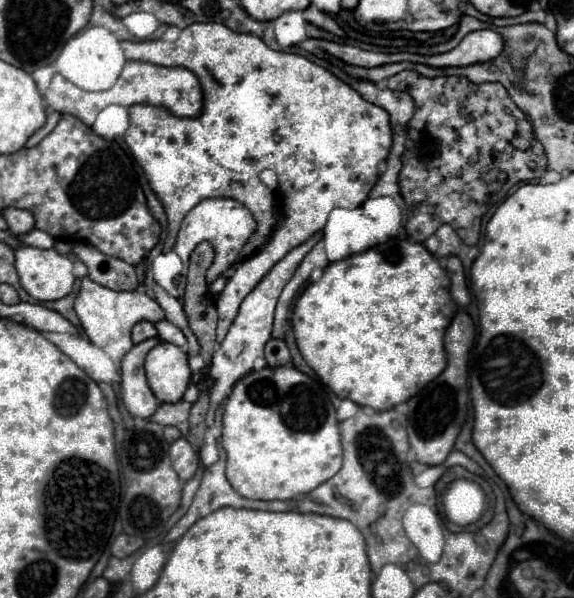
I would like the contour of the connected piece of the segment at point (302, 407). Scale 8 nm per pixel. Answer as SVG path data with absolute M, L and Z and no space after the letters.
M293 366L263 368L249 372L235 386L225 402L221 444L227 452L227 480L251 500L291 500L315 490L333 478L341 468L341 438L335 408L321 382L309 378Z

